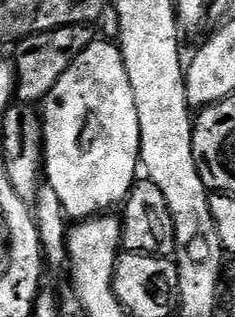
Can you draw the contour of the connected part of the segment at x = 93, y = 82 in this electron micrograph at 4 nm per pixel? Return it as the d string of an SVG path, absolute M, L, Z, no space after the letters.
M95 42L70 63L68 70L64 70L64 74L60 74L60 78L56 82L56 86L52 86L52 90L47 94L44 107L44 154L48 163L48 182L52 190L57 193L62 202L62 208L65 209L67 217L73 218L75 221L81 222L97 217L99 214L106 214L113 204L118 204L127 199L135 189L136 181L139 179L138 168L140 172L140 161L144 156L144 139L143 139L143 122L138 95L134 92L134 86L130 81L130 72L126 68L126 59L122 57L122 49L114 42Z

